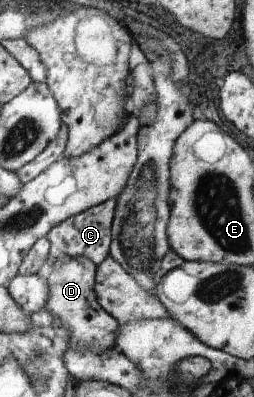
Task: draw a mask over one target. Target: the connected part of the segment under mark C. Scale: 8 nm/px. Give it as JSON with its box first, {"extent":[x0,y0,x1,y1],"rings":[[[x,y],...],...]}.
{"extent":[46,198,117,266],"rings":[[[110,198],[99,206],[91,207],[83,211],[82,214],[65,219],[58,226],[54,227],[48,233],[51,246],[46,265],[54,266],[54,263],[62,261],[66,257],[77,258],[80,256],[91,259],[98,265],[109,254],[112,241],[111,225],[113,224],[116,206],[117,198]]]}

